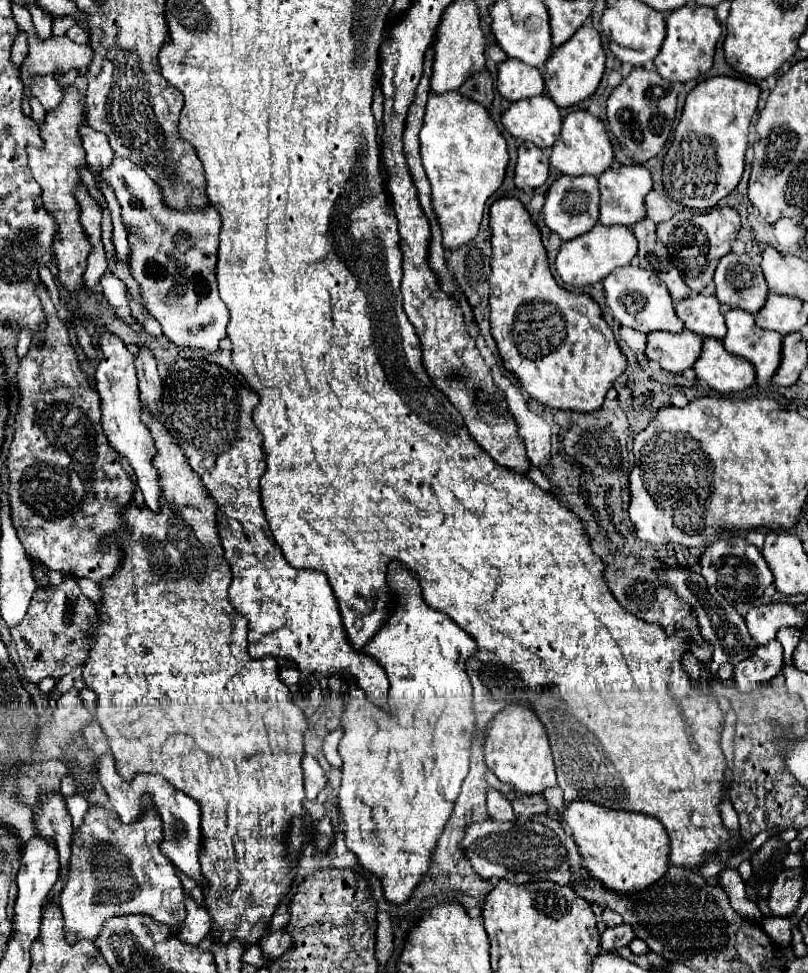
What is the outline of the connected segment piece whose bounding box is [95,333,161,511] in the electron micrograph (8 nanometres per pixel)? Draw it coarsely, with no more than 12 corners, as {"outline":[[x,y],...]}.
{"outline":[[101,333],[103,431],[159,511],[161,483],[141,423],[135,355]]}

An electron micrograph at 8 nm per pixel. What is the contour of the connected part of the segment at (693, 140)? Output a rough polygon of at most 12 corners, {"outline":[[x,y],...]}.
{"outline":[[759,85],[691,89],[663,165],[687,209],[739,185]]}

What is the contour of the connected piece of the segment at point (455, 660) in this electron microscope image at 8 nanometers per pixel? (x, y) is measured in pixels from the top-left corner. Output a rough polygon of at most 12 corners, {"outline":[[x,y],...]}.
{"outline":[[389,563],[397,611],[349,685],[345,841],[391,905],[469,771],[475,641]]}

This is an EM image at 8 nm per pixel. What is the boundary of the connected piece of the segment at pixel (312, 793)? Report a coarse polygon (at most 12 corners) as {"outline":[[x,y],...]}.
{"outline":[[303,757],[305,793],[315,801],[327,777],[317,759]]}

